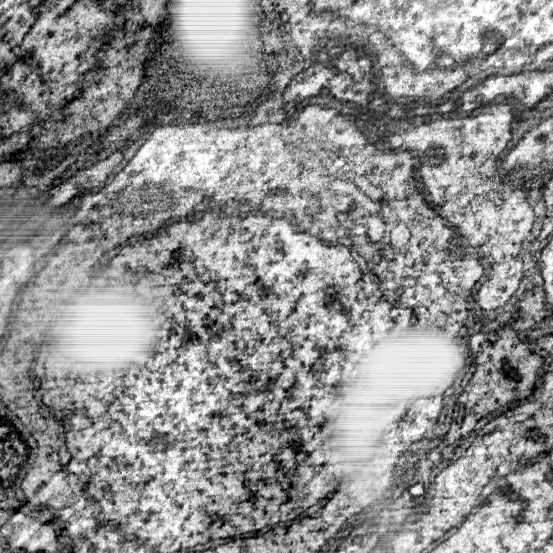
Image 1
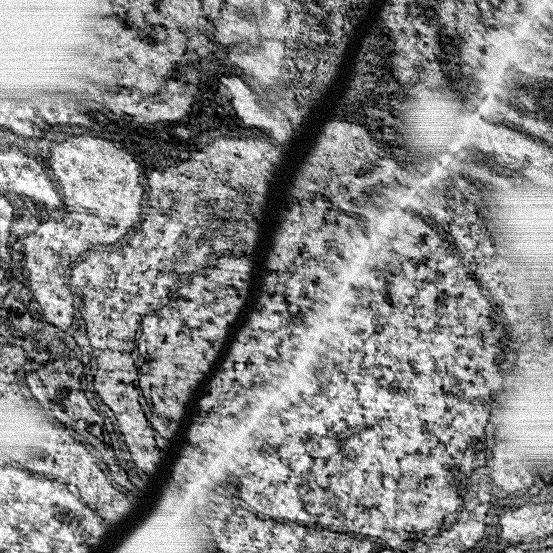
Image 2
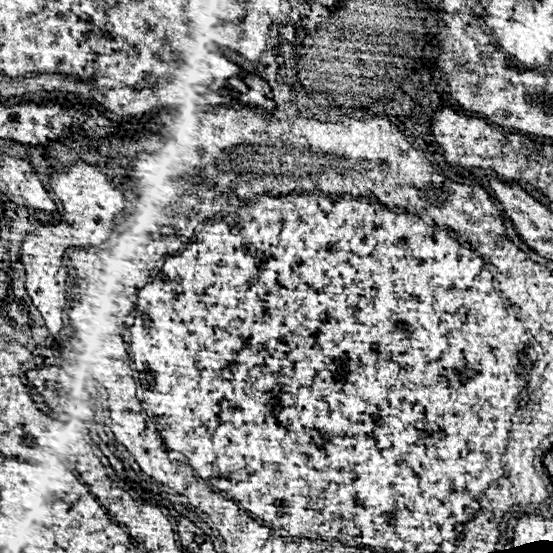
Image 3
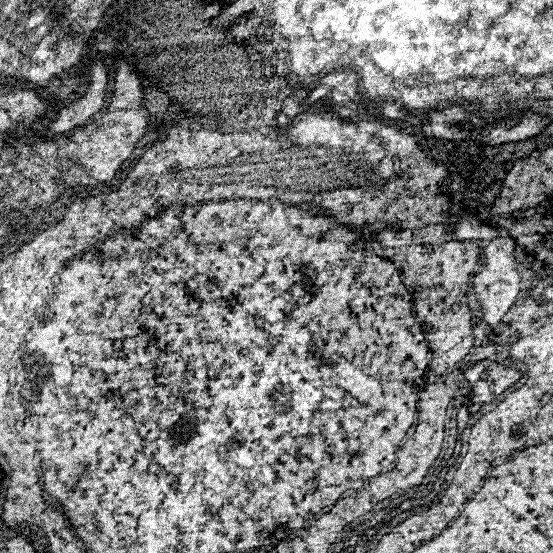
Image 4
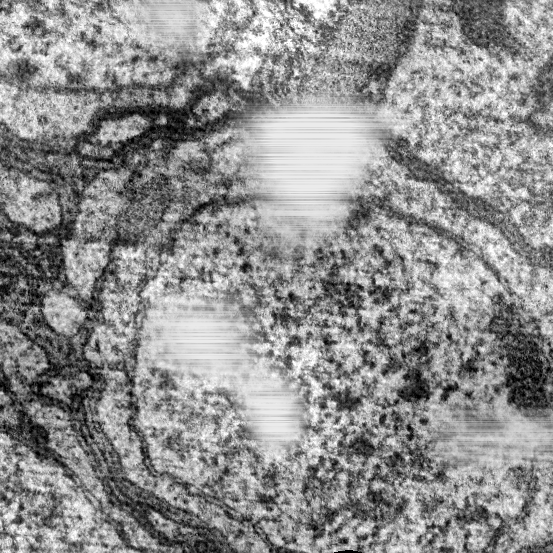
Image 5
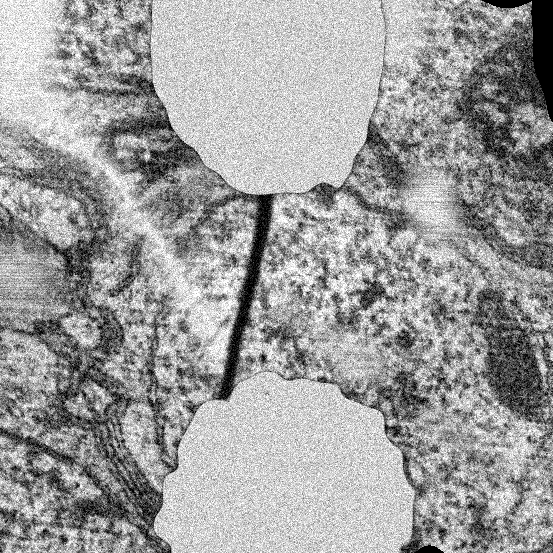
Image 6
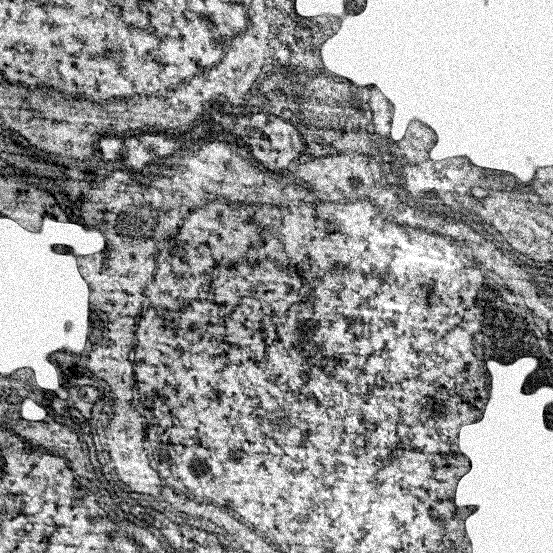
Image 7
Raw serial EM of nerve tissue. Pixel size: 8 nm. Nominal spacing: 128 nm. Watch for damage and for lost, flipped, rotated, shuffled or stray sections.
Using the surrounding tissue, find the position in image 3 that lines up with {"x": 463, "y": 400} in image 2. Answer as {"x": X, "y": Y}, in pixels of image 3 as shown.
{"x": 478, "y": 410}

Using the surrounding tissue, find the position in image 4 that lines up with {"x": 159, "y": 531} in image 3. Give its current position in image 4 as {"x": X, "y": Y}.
{"x": 396, "y": 540}

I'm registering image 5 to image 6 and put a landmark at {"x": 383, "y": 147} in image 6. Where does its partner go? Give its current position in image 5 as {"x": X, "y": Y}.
{"x": 401, "y": 156}

